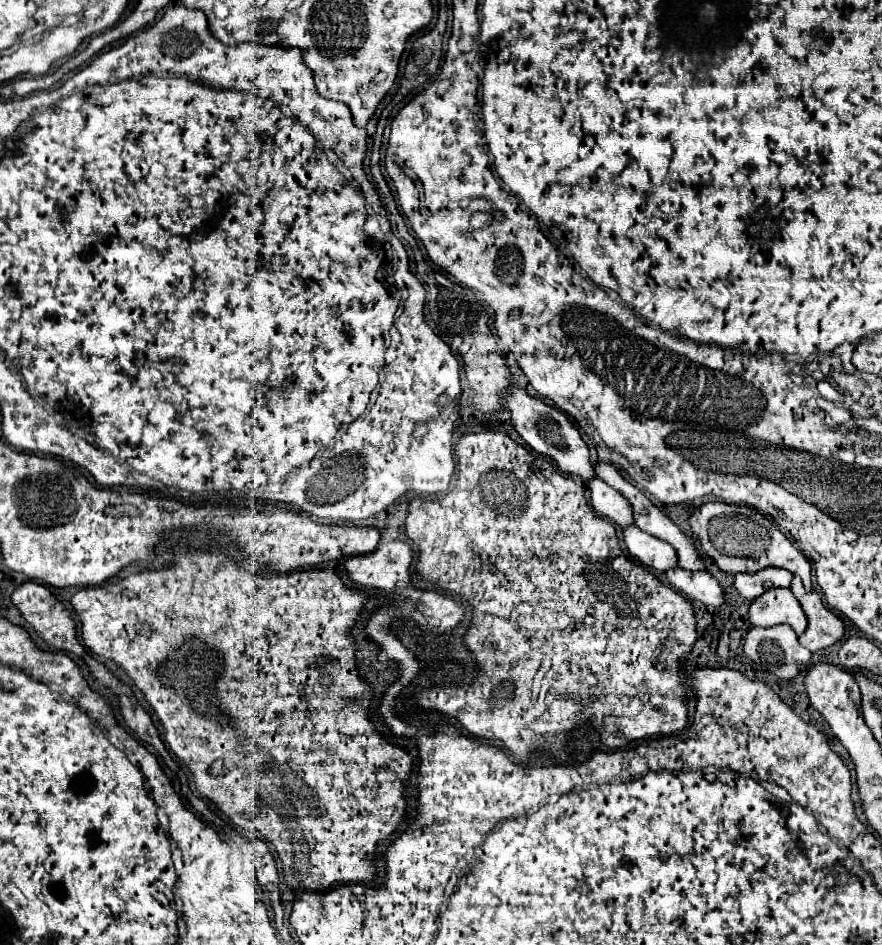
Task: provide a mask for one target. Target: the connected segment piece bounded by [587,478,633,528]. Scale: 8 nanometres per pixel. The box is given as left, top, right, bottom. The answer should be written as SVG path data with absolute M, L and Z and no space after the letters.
M599 478L589 480L587 486L591 490L591 504L601 516L611 518L615 524L619 524L623 528L633 524L631 504L627 504L627 498L623 498L615 488L607 486Z

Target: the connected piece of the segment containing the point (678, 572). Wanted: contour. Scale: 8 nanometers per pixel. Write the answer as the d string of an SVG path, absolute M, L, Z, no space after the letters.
M673 568L667 574L667 582L681 594L691 600L697 600L705 606L721 606L725 604L725 592L721 584L707 572L691 572L683 568Z

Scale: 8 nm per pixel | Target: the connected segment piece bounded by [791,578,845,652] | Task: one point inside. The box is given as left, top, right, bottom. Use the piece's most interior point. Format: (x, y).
(825, 628)

